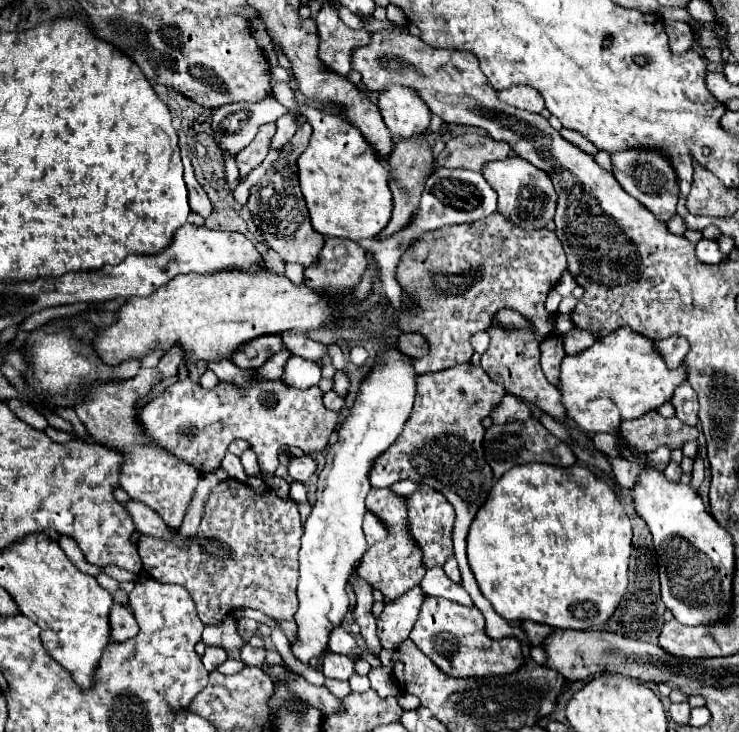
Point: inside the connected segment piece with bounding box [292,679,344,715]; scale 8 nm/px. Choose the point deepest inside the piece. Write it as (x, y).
(319, 697)

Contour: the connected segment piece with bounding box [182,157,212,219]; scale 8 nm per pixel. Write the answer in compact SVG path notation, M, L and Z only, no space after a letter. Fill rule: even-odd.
M182 157L182 163L184 163L184 179L186 179L186 185L188 185L188 197L190 197L190 209L194 213L198 213L200 217L210 217L212 213L212 203L206 195L206 191L200 187L200 183L196 181L194 177L194 169L192 169L192 163L188 157Z

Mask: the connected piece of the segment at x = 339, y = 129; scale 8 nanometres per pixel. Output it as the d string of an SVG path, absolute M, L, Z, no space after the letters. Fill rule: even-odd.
M277 81L273 91L278 102L286 109L300 111L304 117L308 117L308 123L314 129L310 145L298 161L298 179L308 205L312 227L324 237L342 237L352 241L378 237L392 217L388 169L378 163L362 133L346 119L328 115L308 103L299 102L285 82Z

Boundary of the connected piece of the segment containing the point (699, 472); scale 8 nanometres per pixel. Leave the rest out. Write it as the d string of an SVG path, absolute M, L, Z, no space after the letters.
M700 454L694 459L694 466L692 471L692 487L700 487L702 485L702 479L705 478L705 466L703 459L701 458Z

